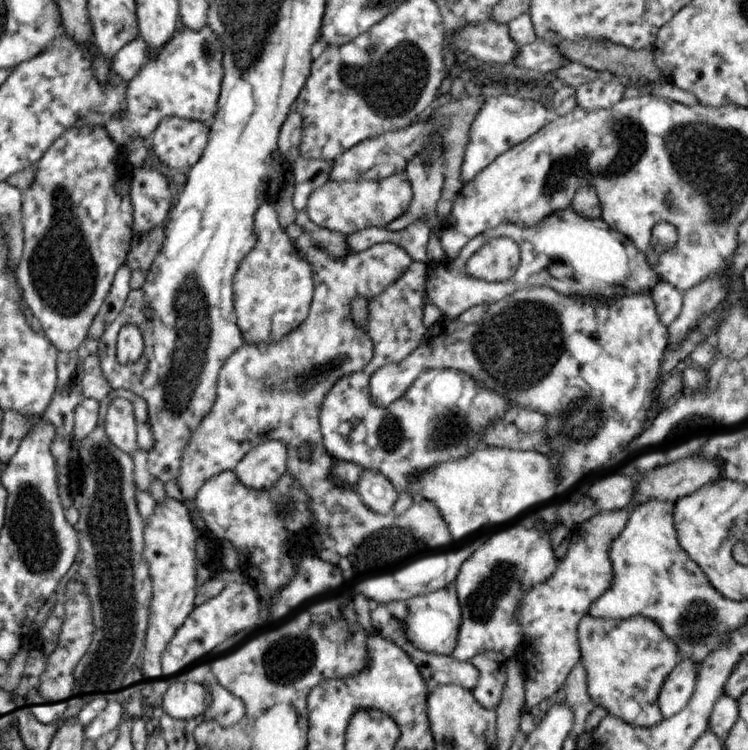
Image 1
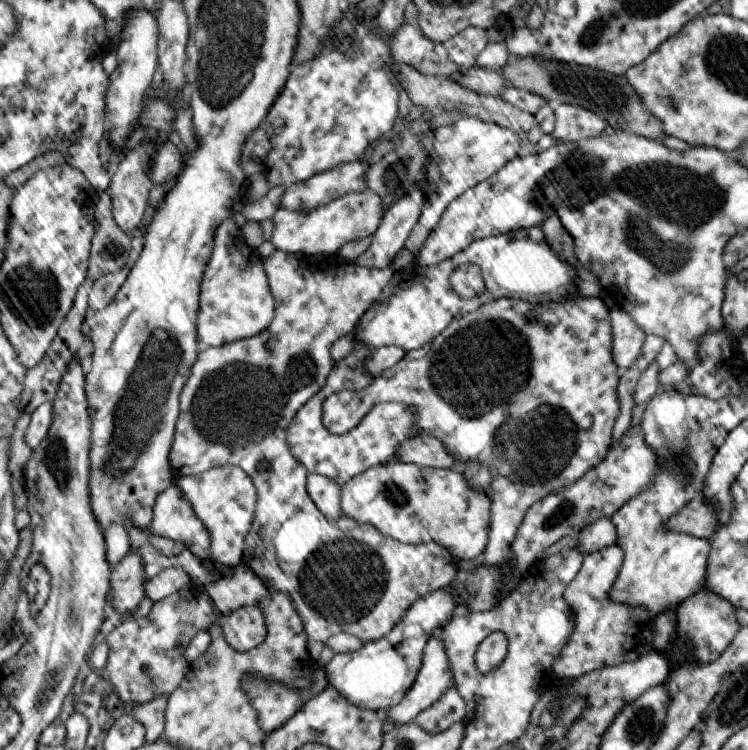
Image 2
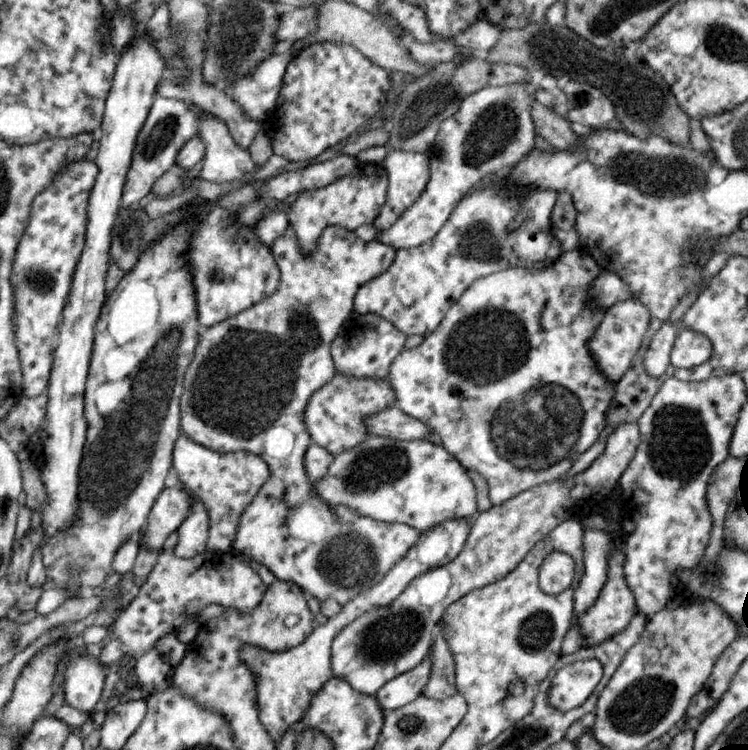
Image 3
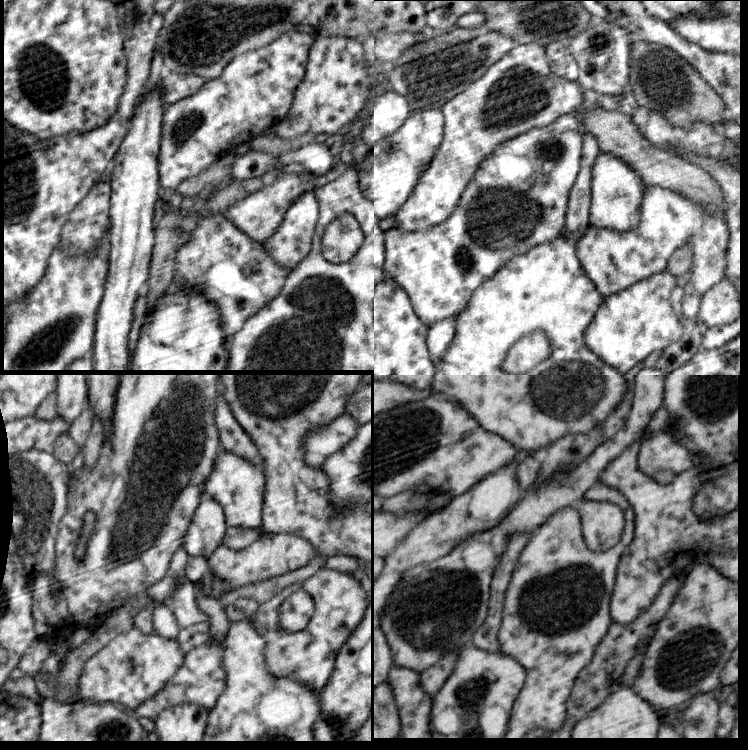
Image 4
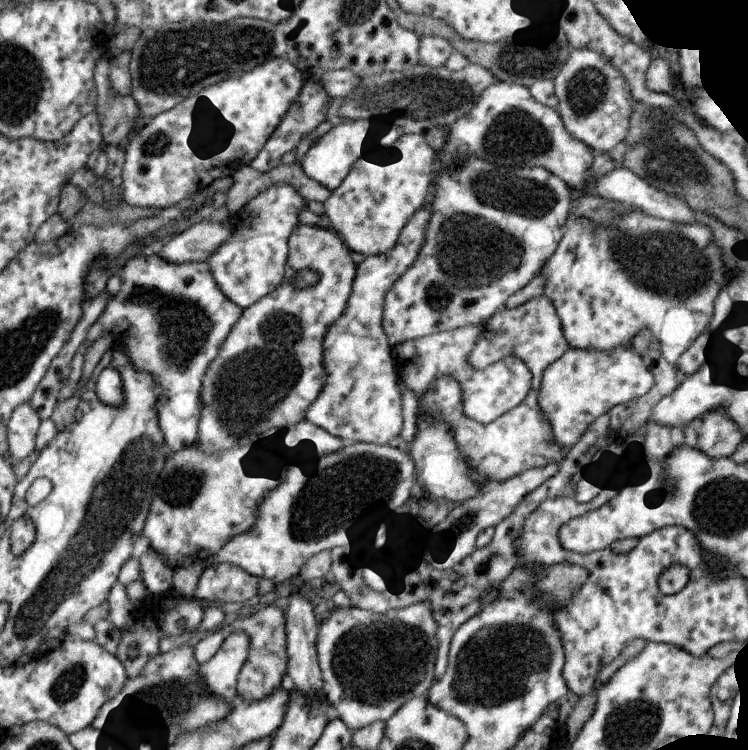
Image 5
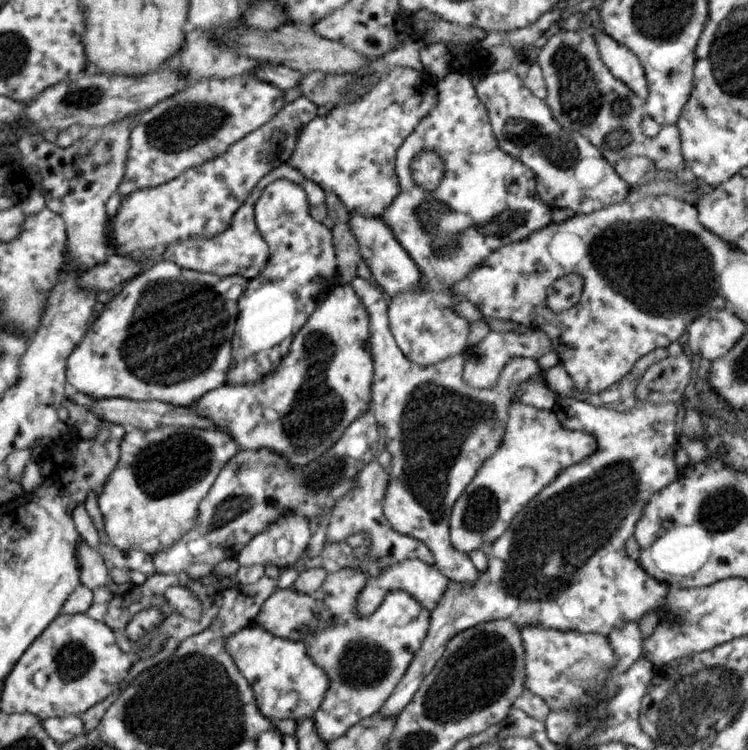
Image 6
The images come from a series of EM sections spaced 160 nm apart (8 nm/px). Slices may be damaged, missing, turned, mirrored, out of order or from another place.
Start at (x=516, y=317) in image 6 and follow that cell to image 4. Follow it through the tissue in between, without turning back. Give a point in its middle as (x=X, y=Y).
(x=612, y=262)

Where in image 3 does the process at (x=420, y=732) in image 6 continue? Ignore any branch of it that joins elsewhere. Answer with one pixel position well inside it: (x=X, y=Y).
(x=504, y=638)

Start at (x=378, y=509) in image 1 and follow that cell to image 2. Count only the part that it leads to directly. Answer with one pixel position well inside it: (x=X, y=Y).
(x=326, y=494)

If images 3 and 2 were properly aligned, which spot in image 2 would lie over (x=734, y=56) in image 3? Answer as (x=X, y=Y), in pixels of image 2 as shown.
(x=727, y=73)

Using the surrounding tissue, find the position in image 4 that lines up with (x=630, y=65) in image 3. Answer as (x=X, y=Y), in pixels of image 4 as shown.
(x=634, y=30)

